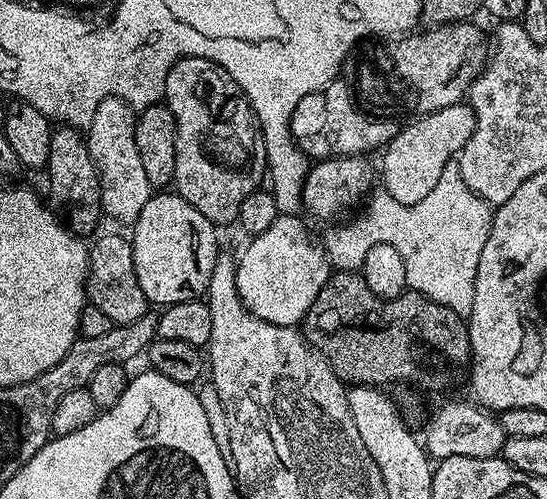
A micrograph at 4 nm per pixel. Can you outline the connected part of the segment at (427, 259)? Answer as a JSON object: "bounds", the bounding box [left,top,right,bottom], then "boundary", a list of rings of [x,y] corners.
{"bounds":[323,163,494,318],"boundary":[[[453,163],[446,167],[439,183],[423,202],[405,206],[396,202],[387,192],[377,192],[368,198],[362,217],[354,216],[350,225],[341,225],[323,237],[330,266],[337,271],[360,270],[363,259],[367,259],[367,251],[371,251],[373,245],[391,243],[391,247],[403,255],[403,267],[407,267],[407,283],[412,292],[421,293],[435,303],[443,303],[443,307],[451,307],[451,311],[460,317],[468,318],[475,303],[475,275],[479,271],[479,255],[483,255],[483,243],[487,243],[487,235],[493,226],[494,210],[482,197],[475,195],[467,183],[463,183],[463,175]]]}

